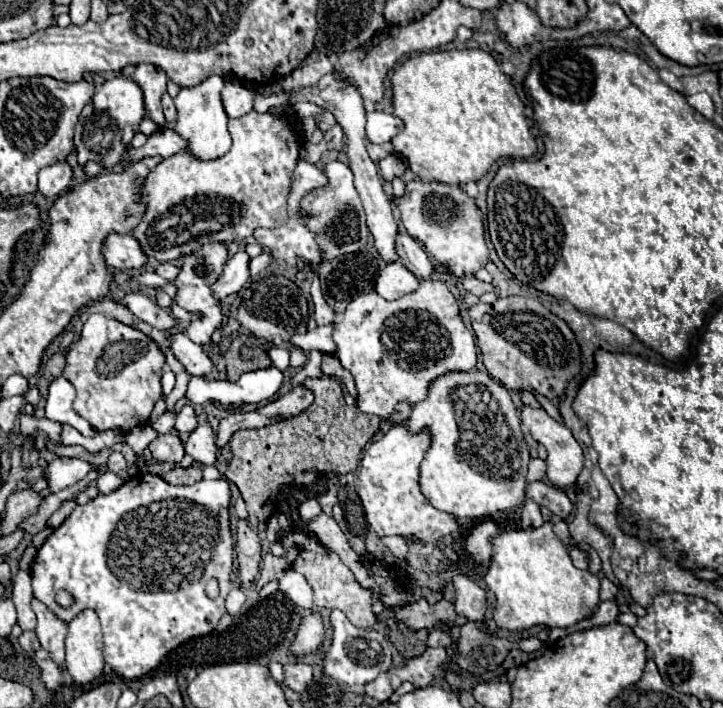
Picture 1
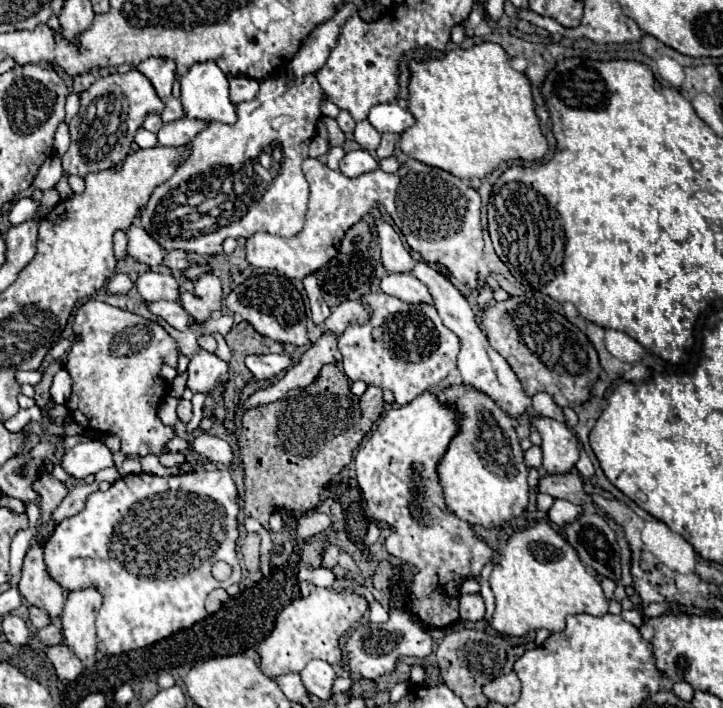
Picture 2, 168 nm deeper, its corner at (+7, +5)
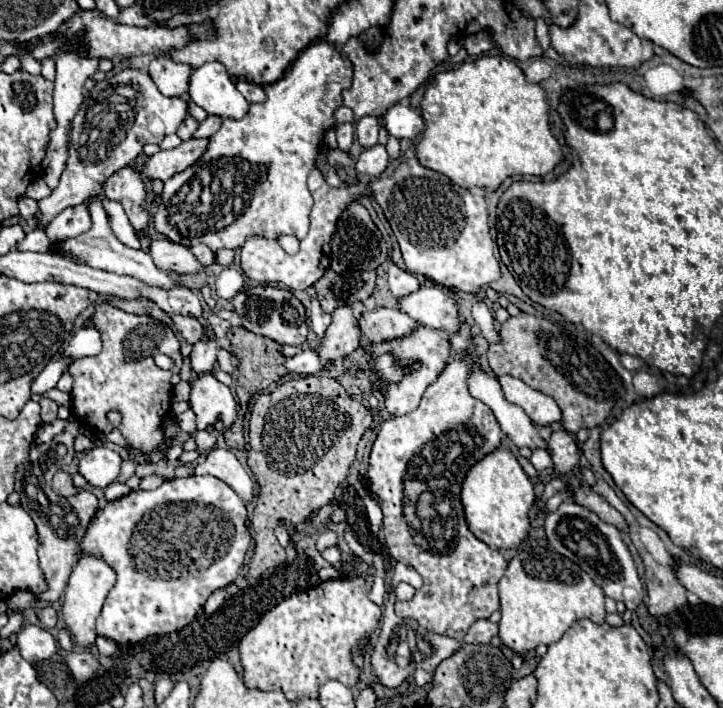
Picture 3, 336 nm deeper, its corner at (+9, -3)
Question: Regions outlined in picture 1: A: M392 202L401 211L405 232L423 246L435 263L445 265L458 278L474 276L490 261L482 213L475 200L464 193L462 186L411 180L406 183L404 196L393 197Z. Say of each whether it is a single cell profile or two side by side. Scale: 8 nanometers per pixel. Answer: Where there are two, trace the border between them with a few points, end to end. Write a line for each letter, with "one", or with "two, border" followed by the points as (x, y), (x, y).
A: one

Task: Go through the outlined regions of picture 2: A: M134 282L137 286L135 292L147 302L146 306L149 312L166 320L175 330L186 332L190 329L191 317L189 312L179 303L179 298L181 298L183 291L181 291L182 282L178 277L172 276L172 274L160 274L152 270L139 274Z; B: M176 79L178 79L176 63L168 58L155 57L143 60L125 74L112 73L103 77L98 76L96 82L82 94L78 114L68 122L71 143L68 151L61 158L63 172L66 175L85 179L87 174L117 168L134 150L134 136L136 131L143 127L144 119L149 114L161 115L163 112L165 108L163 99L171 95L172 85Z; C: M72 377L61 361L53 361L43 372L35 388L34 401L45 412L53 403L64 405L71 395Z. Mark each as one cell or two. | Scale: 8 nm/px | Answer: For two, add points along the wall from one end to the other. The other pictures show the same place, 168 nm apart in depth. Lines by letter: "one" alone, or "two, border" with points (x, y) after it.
A: two, border (178, 301), (159, 299), (147, 303)
B: two, border (134, 67), (149, 81), (162, 99)
C: two, border (63, 367), (52, 378), (49, 391), (53, 402)

